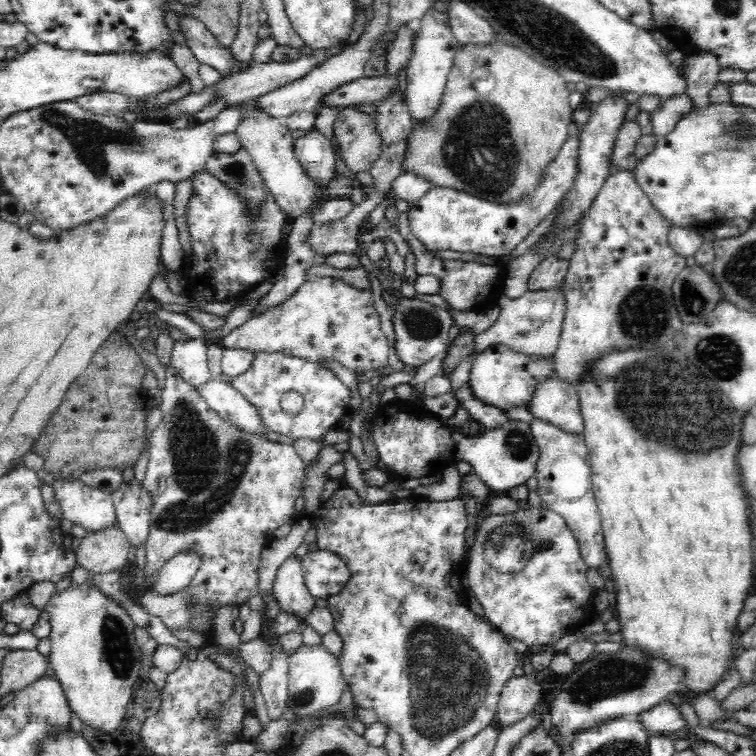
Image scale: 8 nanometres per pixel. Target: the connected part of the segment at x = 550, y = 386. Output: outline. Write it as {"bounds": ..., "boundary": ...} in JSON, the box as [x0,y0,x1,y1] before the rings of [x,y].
{"bounds":[527,375,584,436],"boundary":[[[555,375],[538,384],[527,409],[536,419],[548,421],[563,432],[584,436],[584,418],[578,392]]]}

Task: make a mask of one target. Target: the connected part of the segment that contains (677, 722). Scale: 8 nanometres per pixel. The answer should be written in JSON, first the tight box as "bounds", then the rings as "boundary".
{"bounds":[639,701,684,736],"boundary":[[[672,701],[656,704],[639,714],[640,723],[646,729],[648,736],[668,736],[684,729],[684,718],[678,712],[678,706],[672,706]]]}

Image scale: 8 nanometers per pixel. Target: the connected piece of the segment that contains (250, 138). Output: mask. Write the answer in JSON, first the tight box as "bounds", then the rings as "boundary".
{"bounds":[235,109,317,220],"boundary":[[[256,109],[245,114],[245,119],[237,125],[235,132],[241,140],[242,148],[251,156],[266,190],[275,197],[276,204],[286,213],[290,220],[301,217],[308,212],[317,200],[317,183],[308,177],[304,167],[297,161],[289,127],[282,121],[274,119]]]}

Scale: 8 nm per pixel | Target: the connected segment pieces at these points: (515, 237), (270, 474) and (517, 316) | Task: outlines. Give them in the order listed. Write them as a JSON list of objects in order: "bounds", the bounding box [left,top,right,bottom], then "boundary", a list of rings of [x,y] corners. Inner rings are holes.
[{"bounds":[409,136,579,257],"boundary":[[[579,136],[568,137],[538,181],[537,188],[520,201],[496,204],[454,188],[432,186],[424,196],[409,204],[409,229],[428,250],[474,252],[492,257],[507,254],[556,208],[561,197],[573,187],[578,172],[579,144]]]},{"bounds":[138,362,304,630],"boundary":[[[168,362],[166,364],[166,380],[164,380],[164,388],[161,389],[162,403],[160,409],[162,410],[162,421],[151,432],[150,444],[147,449],[146,456],[148,457],[146,478],[143,480],[143,488],[146,493],[152,497],[152,510],[150,532],[147,541],[145,542],[145,563],[143,566],[143,586],[141,596],[138,599],[138,604],[143,606],[147,611],[148,616],[155,615],[160,617],[162,622],[166,625],[168,630],[190,630],[190,620],[192,620],[192,610],[188,608],[190,602],[194,602],[196,606],[210,606],[210,608],[222,608],[227,604],[236,604],[243,610],[246,609],[247,602],[256,596],[259,592],[259,566],[261,563],[261,550],[275,540],[274,530],[284,524],[293,524],[294,517],[297,515],[295,510],[295,502],[300,496],[302,486],[302,478],[304,476],[304,461],[296,453],[290,441],[282,440],[281,438],[264,438],[260,436],[253,436],[251,433],[244,433],[237,428],[234,428],[230,423],[224,421],[212,408],[208,407],[208,403],[204,401],[199,392],[190,384],[184,382],[180,374],[173,368],[173,364]],[[184,551],[192,551],[200,557],[200,566],[196,570],[195,577],[192,578],[190,584],[186,588],[176,592],[176,594],[169,594],[168,596],[158,596],[156,592],[146,592],[149,581],[153,576],[157,576],[157,572],[168,562],[173,556]]]},{"bounds":[448,287,565,397],"boundary":[[[563,287],[552,288],[548,291],[528,291],[517,299],[510,299],[501,291],[496,294],[493,303],[500,307],[500,316],[488,330],[484,330],[484,332],[475,336],[475,351],[473,351],[470,356],[466,357],[458,365],[458,368],[454,370],[454,373],[452,373],[452,378],[450,378],[451,388],[448,393],[453,394],[454,397],[456,392],[469,380],[471,363],[473,362],[472,358],[474,358],[473,353],[482,352],[482,350],[490,346],[490,344],[508,345],[512,350],[520,354],[525,354],[526,356],[531,356],[532,358],[538,358],[538,356],[553,356],[553,352],[556,350],[556,346],[558,346],[558,338],[560,338],[560,330],[565,315]]]}]

